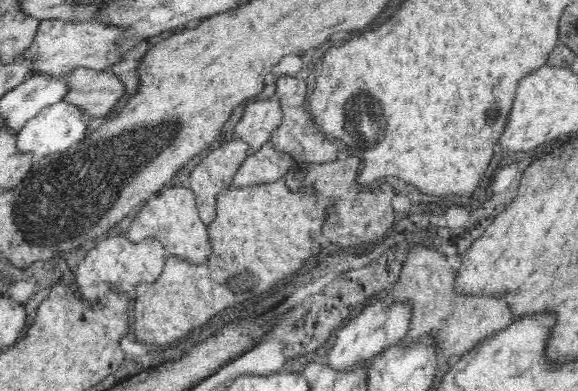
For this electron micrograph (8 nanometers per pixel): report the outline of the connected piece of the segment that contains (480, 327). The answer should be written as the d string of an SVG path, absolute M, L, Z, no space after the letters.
M417 245L409 251L407 261L403 264L401 277L393 286L395 300L404 300L407 296L413 300L413 317L409 321L409 331L402 337L401 342L416 342L421 336L433 337L437 345L437 362L455 361L465 355L481 340L502 330L507 324L513 323L511 309L505 301L503 293L479 295L463 295L455 289L455 271L449 265L443 253L433 247Z

